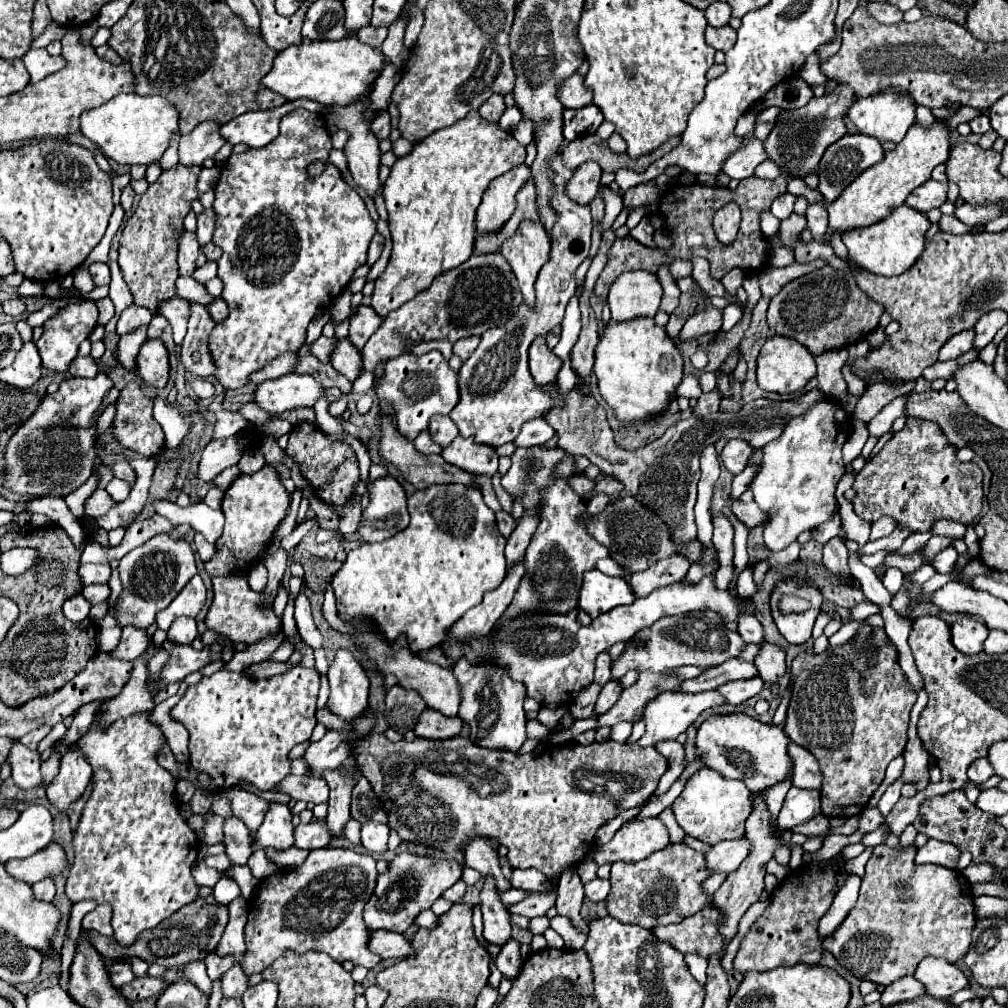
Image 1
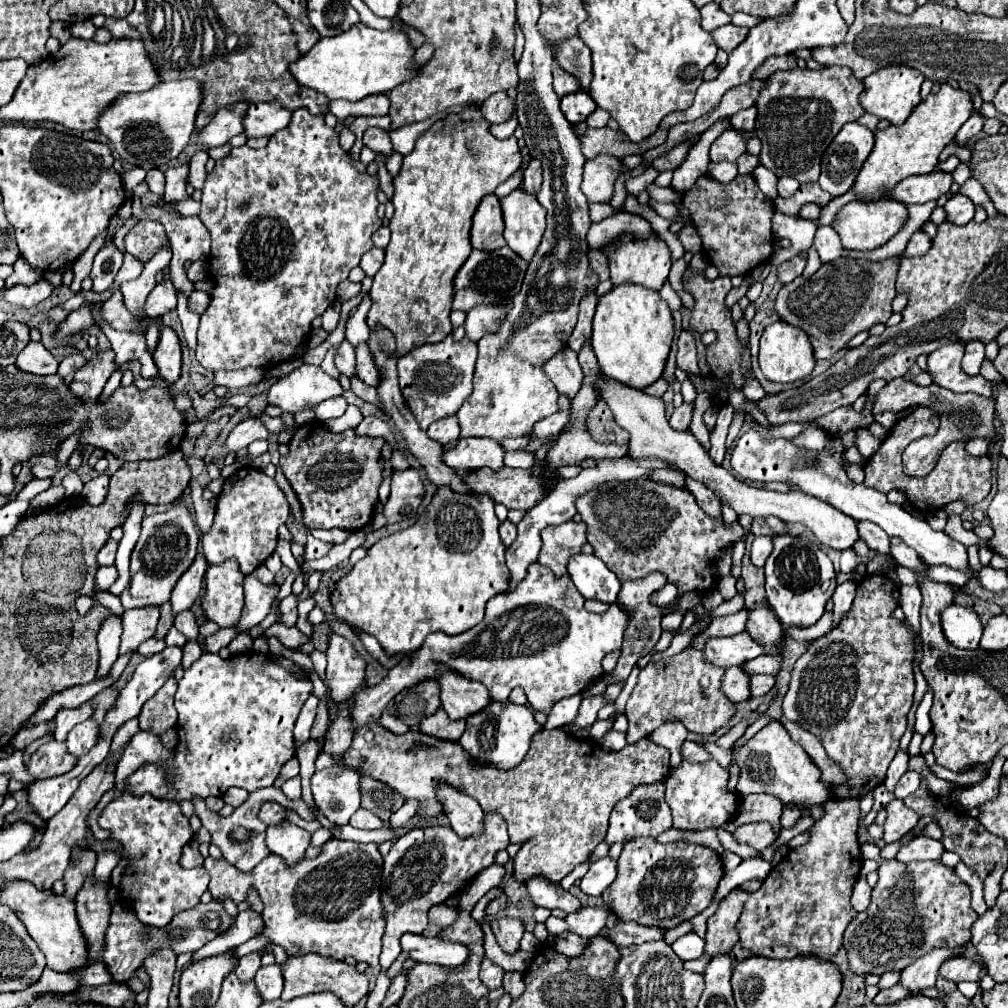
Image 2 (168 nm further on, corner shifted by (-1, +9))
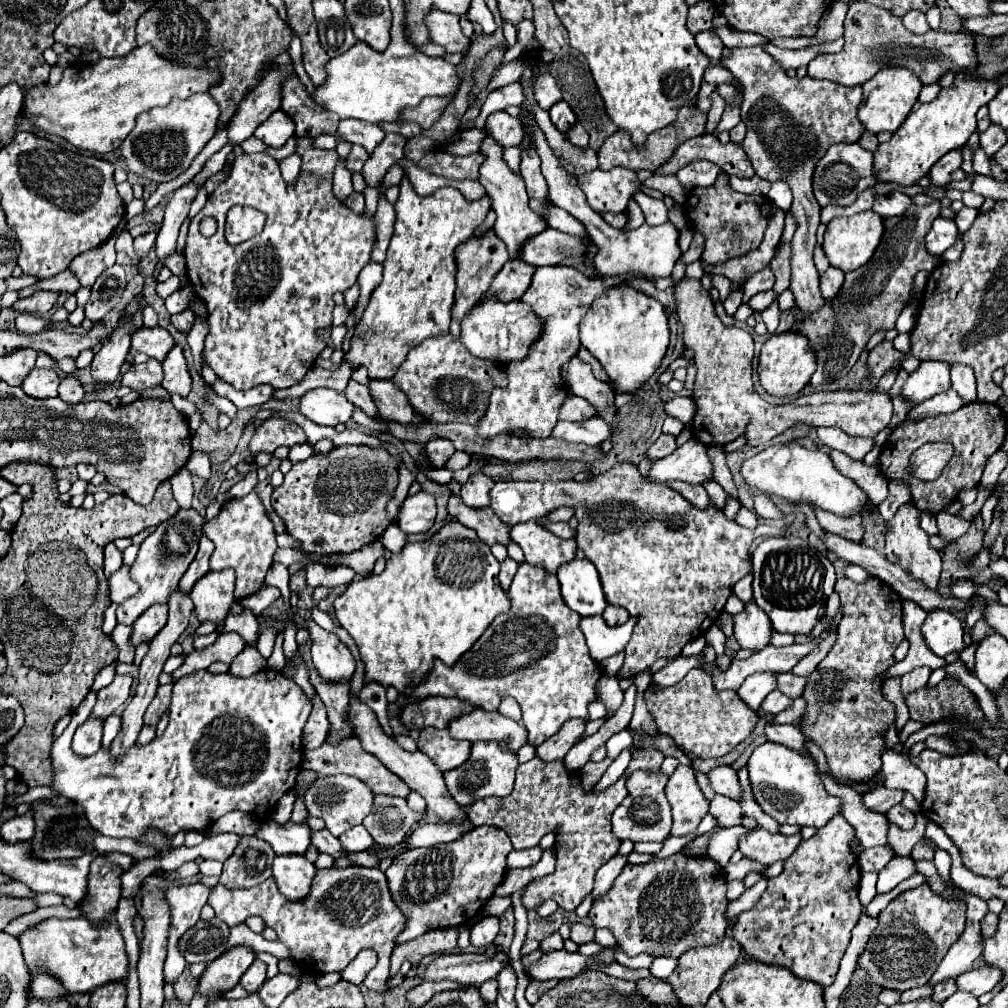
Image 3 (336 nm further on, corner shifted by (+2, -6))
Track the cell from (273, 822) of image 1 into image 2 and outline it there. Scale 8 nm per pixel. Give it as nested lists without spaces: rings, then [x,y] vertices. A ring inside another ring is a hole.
[[[290,821],[266,827],[266,845],[272,853],[286,859],[286,865],[296,865],[310,843],[310,833]]]

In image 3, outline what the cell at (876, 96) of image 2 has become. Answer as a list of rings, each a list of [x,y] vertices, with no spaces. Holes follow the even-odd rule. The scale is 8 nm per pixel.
[[[883,66],[871,80],[867,80],[861,86],[863,88],[863,102],[859,106],[859,120],[873,134],[883,132],[883,130],[895,132],[903,124],[907,114],[911,112],[913,104],[917,102],[921,86],[923,84],[919,82],[919,78],[911,70],[899,68],[899,66]]]

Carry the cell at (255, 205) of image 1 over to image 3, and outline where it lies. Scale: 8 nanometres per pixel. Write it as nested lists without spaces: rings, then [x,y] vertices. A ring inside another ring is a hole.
[[[297,138],[297,154],[303,158],[303,170],[295,186],[287,186],[283,182],[279,162],[275,158],[257,158],[257,154],[237,156],[229,178],[217,186],[189,226],[183,256],[193,292],[209,310],[209,334],[205,338],[207,362],[221,380],[229,382],[237,390],[249,390],[259,384],[289,388],[305,378],[309,368],[313,368],[315,358],[327,346],[327,342],[317,336],[317,330],[331,326],[331,312],[335,308],[333,294],[345,292],[357,282],[361,268],[369,262],[375,242],[373,218],[349,210],[333,196],[331,180],[339,160],[337,152],[317,150],[313,148],[311,138]],[[235,204],[251,206],[267,216],[265,230],[257,238],[251,238],[239,246],[227,244],[223,234],[227,210]],[[205,216],[213,216],[219,224],[211,238],[201,236],[199,232],[199,222]]]

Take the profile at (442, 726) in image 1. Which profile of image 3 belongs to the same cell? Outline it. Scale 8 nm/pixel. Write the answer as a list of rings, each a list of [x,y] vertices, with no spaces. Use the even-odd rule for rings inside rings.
[[[437,728],[421,730],[417,746],[443,772],[459,768],[469,758],[469,752],[471,752],[469,740],[455,740],[451,738],[449,730],[437,730]]]

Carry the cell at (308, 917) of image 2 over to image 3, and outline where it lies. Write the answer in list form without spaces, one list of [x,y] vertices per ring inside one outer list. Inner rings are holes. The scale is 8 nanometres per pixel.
[[[363,866],[317,870],[311,886],[311,894],[301,902],[289,902],[277,890],[273,878],[253,888],[229,890],[221,884],[211,888],[207,904],[215,910],[227,926],[239,924],[249,916],[261,916],[269,928],[273,928],[281,942],[291,952],[291,960],[307,974],[343,972],[343,968],[365,948],[377,952],[379,960],[375,968],[365,976],[365,986],[375,992],[385,992],[389,978],[389,958],[395,948],[395,940],[405,928],[405,914],[393,904],[387,878],[381,870]]]

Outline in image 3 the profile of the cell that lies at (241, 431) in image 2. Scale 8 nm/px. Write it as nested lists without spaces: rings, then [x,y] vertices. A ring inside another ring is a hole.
[[[271,416],[255,430],[249,450],[253,452],[253,456],[261,450],[273,454],[273,450],[279,446],[295,446],[295,444],[305,444],[305,442],[309,442],[307,434],[297,422],[281,418],[281,416]]]

